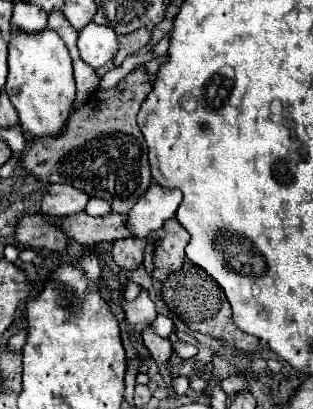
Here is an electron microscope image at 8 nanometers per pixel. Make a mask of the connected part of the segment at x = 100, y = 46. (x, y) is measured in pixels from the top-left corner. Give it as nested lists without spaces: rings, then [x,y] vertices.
[[[87,24],[77,38],[77,48],[81,54],[81,60],[85,64],[89,64],[91,68],[99,70],[101,66],[105,66],[107,62],[111,62],[117,54],[117,34],[107,28],[107,26],[99,26],[99,24]]]

